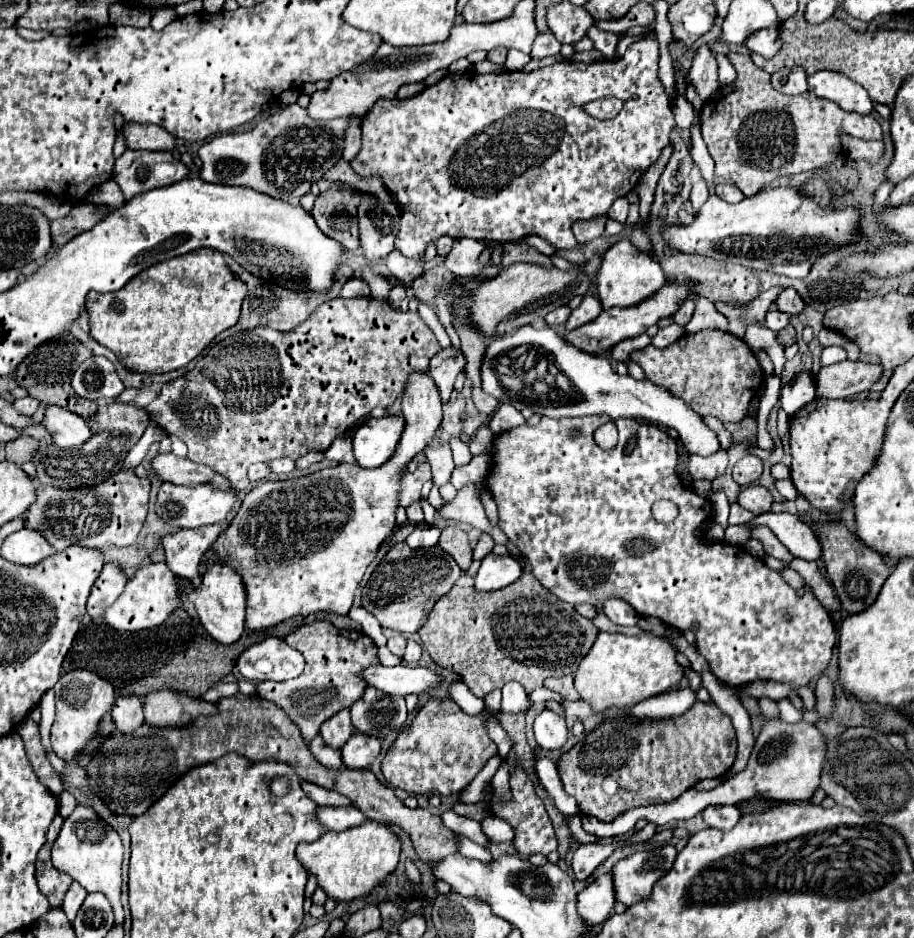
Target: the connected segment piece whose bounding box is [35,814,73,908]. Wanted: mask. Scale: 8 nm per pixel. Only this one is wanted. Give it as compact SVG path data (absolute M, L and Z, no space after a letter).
M57 814L49 826L47 832L47 842L41 846L39 854L37 854L37 862L35 862L35 876L37 876L37 886L41 886L41 892L47 896L51 908L59 908L63 902L63 896L67 892L67 888L71 886L71 878L59 870L55 870L51 866L51 846L61 830L63 818Z

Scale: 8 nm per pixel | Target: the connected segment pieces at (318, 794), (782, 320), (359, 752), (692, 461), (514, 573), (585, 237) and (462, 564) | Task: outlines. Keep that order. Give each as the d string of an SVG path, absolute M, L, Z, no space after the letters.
M301 782L305 794L317 802L319 806L351 806L351 800L339 792L333 792L333 790L327 790L327 788L321 788L317 784L311 784L311 782Z
M769 310L765 316L765 326L773 332L783 330L787 324L789 324L789 314L783 314L779 310Z
M355 732L341 748L343 762L347 762L347 768L359 768L359 770L369 768L371 762L379 756L379 752L381 752L381 740L359 732Z
M717 450L711 456L689 456L689 474L693 480L715 480L727 468L727 452Z
M487 554L481 560L481 568L475 576L475 590L477 592L491 592L509 586L511 582L521 578L521 566L511 556L495 556Z
M607 214L589 218L589 220L577 220L577 226L573 226L577 242L585 244L585 242L589 242L593 238L599 238L603 234L603 230L605 230L605 222L607 222Z
M459 526L441 528L439 548L443 548L447 554L451 554L461 570L467 570L471 566L469 536L467 536L467 532L463 528L459 528Z

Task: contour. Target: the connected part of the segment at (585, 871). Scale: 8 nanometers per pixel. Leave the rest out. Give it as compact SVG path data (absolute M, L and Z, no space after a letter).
M597 842L597 844L579 844L579 848L573 852L571 858L571 866L573 866L573 874L577 880L587 880L593 870L607 858L611 856L611 852L615 848L623 846L621 842Z

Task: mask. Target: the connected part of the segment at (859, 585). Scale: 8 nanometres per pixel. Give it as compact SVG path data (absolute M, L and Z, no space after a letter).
M839 522L825 524L821 528L819 540L821 540L821 546L823 546L823 560L825 560L827 574L833 582L833 588L835 588L839 600L841 600L843 610L847 614L857 614L857 612L867 610L877 600L877 594L879 594L883 582L887 580L887 576L891 574L891 568L883 564L879 552L863 546Z

